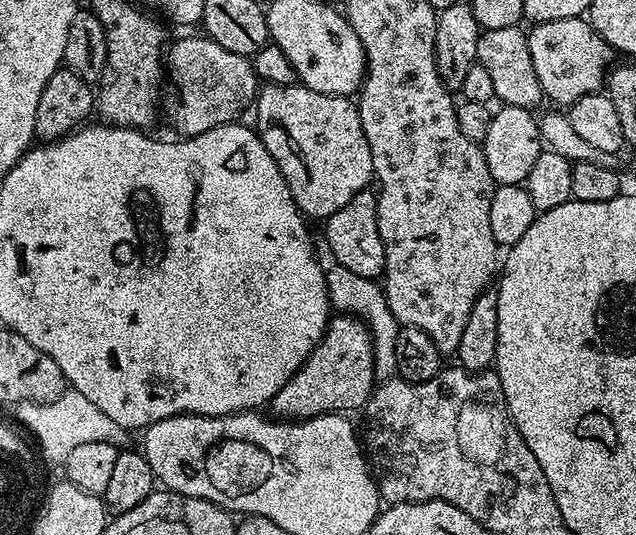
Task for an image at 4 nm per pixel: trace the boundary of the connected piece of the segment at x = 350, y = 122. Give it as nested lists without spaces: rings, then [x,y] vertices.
[[[270,83],[259,88],[255,111],[254,130],[270,157],[274,157],[282,177],[286,177],[301,215],[309,220],[326,221],[354,193],[373,182],[370,145],[366,133],[362,133],[359,106],[351,98],[314,93],[314,89],[303,85],[283,87]]]

